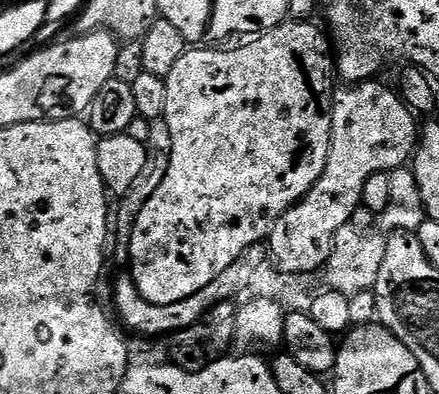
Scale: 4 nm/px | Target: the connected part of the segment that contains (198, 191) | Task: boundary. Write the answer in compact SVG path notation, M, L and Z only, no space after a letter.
M285 20L280 25L275 26L272 30L267 30L265 34L257 34L245 46L240 46L237 50L224 50L228 48L188 48L185 49L184 55L178 60L178 64L174 64L174 68L170 68L167 78L164 79L164 88L166 90L166 98L164 104L164 116L162 125L168 129L168 167L164 170L164 179L155 183L155 189L145 199L143 205L135 211L136 223L132 226L132 235L128 238L128 258L132 261L130 273L132 282L136 285L136 291L140 294L142 300L146 300L152 305L165 306L166 304L178 304L178 300L186 300L186 296L194 296L194 292L202 292L202 288L206 288L206 284L210 284L210 280L214 280L218 276L222 276L222 272L226 272L226 268L230 268L230 264L234 264L234 260L238 260L238 256L242 256L251 246L263 243L268 237L268 232L272 225L282 217L290 207L299 202L306 196L306 192L310 192L310 188L322 176L322 172L326 168L326 160L328 159L328 149L330 148L330 132L332 131L332 119L330 117L330 89L328 90L328 68L330 72L330 58L324 55L324 42L326 46L326 38L316 26L312 26L311 21L297 22L295 20Z

